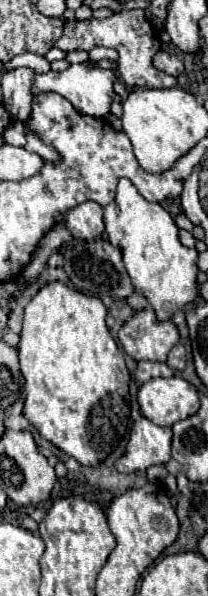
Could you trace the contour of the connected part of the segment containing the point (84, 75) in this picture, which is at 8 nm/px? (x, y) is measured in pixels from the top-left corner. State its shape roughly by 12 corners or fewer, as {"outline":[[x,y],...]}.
{"outline":[[95,61],[35,75],[33,95],[59,93],[81,115],[103,119],[117,81]]}

